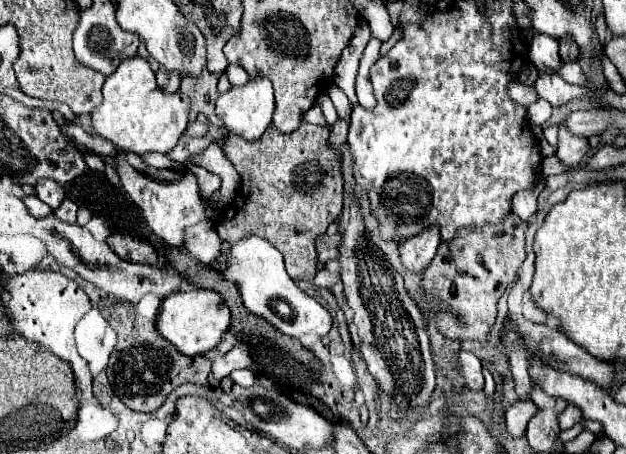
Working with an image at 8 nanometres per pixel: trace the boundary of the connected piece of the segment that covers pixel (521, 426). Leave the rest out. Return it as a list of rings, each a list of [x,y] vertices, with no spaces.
[[[515,402],[505,410],[505,420],[507,420],[507,432],[513,438],[525,436],[527,424],[531,416],[535,414],[535,404],[529,402]]]

